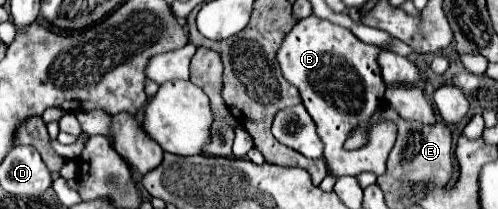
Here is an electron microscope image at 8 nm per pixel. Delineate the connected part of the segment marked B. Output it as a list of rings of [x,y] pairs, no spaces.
[[[317,16],[297,22],[277,52],[283,76],[299,90],[303,106],[317,126],[317,134],[325,146],[323,158],[327,162],[329,174],[335,178],[359,176],[361,172],[385,172],[385,160],[397,136],[395,126],[373,126],[365,146],[357,150],[343,148],[353,128],[357,128],[361,122],[367,122],[381,104],[385,82],[377,62],[379,52],[381,50],[377,50],[377,46],[361,42],[351,30]]]

